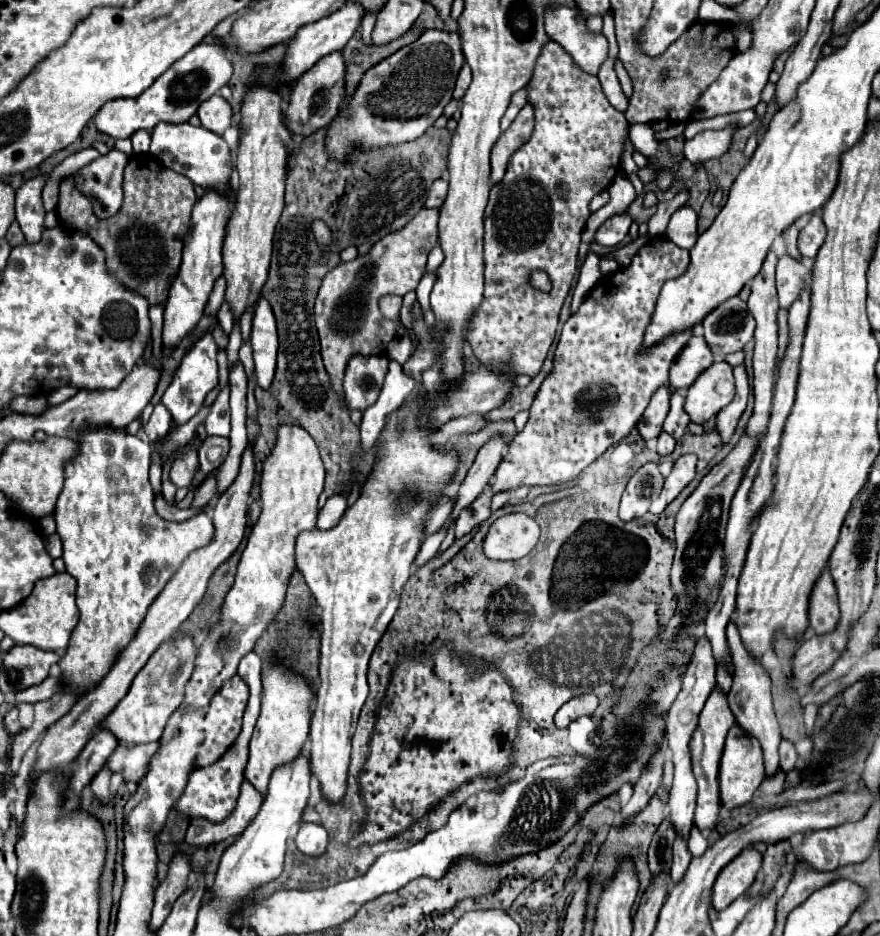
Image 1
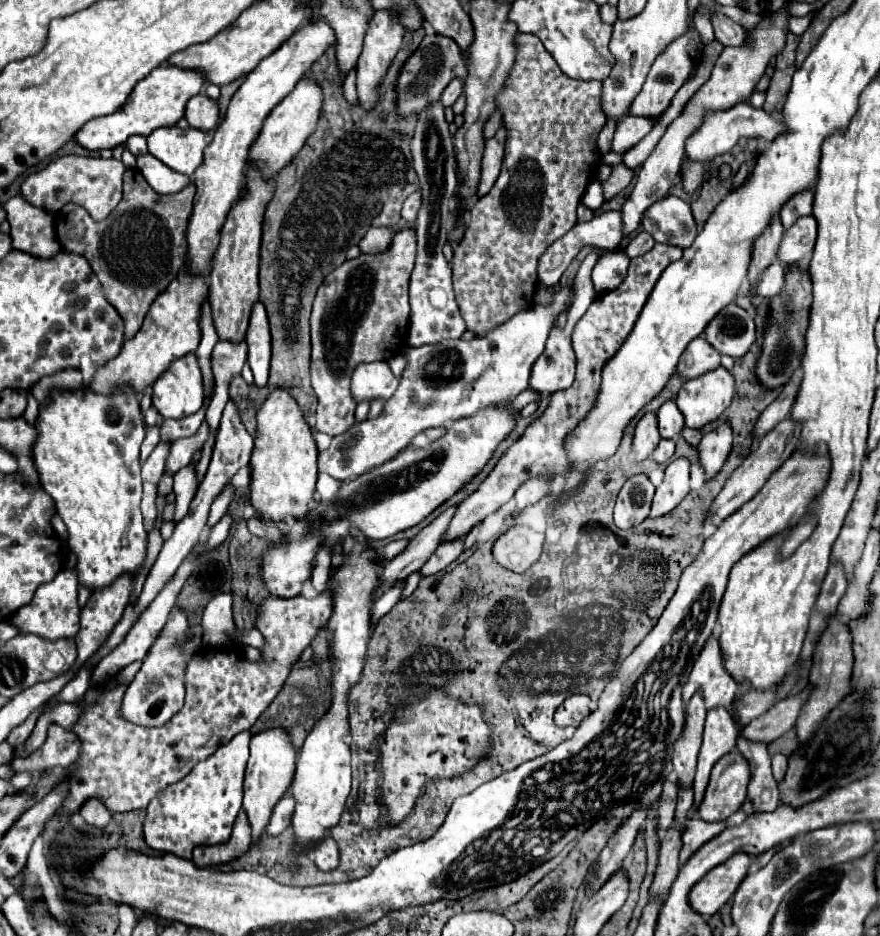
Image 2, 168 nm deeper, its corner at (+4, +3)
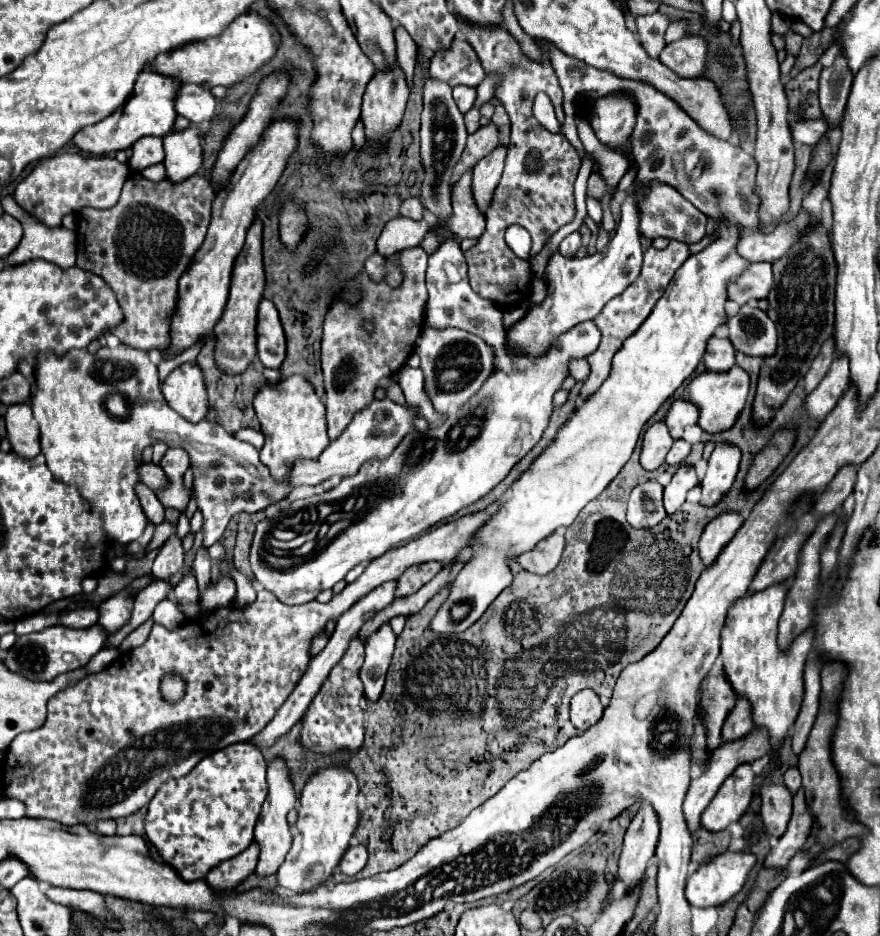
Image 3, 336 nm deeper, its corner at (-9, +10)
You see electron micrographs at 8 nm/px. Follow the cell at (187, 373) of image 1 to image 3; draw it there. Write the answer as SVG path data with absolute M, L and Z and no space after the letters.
M182 364L162 382L162 394L168 406L188 422L200 422L208 412L208 398L198 364Z

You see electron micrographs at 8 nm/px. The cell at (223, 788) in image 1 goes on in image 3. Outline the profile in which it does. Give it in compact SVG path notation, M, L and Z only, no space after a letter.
M232 744L232 748L222 748L200 760L188 776L162 784L148 804L146 838L182 880L200 880L220 862L238 856L254 842L254 826L266 796L266 760L260 748Z

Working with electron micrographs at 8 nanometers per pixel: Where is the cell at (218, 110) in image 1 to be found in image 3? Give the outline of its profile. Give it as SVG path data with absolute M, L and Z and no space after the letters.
M182 84L174 98L176 114L194 124L208 122L212 118L212 112L216 112L216 104L218 100L210 94L210 90L196 84Z

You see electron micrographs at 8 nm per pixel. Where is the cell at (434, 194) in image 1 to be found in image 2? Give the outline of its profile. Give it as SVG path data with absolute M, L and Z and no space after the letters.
M415 191L415 193L403 203L401 217L403 217L405 221L415 221L415 219L417 219L417 213L419 213L419 209L421 209L421 201L423 201L421 191Z

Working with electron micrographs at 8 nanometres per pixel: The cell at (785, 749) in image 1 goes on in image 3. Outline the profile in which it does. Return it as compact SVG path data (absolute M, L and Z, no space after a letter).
M788 768L788 770L784 772L784 784L786 784L786 788L790 790L790 794L796 794L796 792L802 788L802 778L800 778L798 768Z

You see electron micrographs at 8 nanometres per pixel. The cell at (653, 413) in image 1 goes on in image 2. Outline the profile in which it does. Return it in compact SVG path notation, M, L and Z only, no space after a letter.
M645 413L637 427L635 427L635 437L633 437L633 449L637 453L637 461L647 459L653 449L657 447L661 435L657 431L657 415L655 413Z

